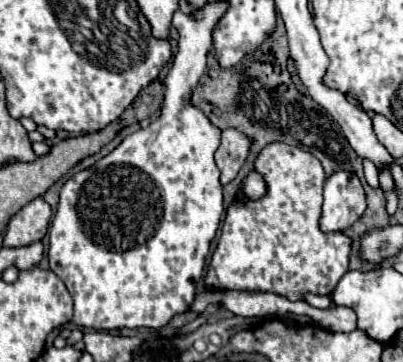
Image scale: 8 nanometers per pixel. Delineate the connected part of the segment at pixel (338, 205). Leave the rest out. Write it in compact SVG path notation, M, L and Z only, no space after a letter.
M351 171L333 173L325 183L323 193L323 231L345 231L349 229L365 211L365 191Z

